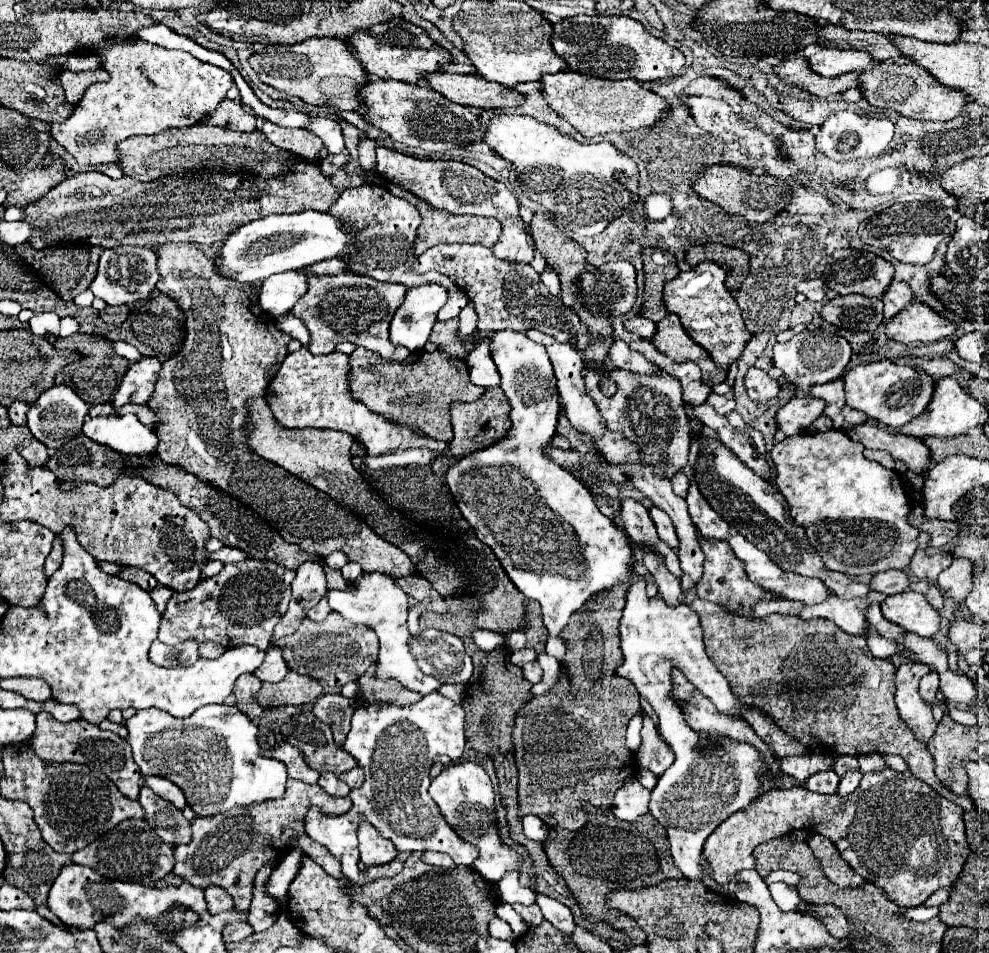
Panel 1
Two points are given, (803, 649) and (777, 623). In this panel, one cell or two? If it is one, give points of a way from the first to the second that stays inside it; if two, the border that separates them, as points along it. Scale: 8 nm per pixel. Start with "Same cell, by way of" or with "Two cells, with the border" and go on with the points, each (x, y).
Same cell, by way of (792, 636)

